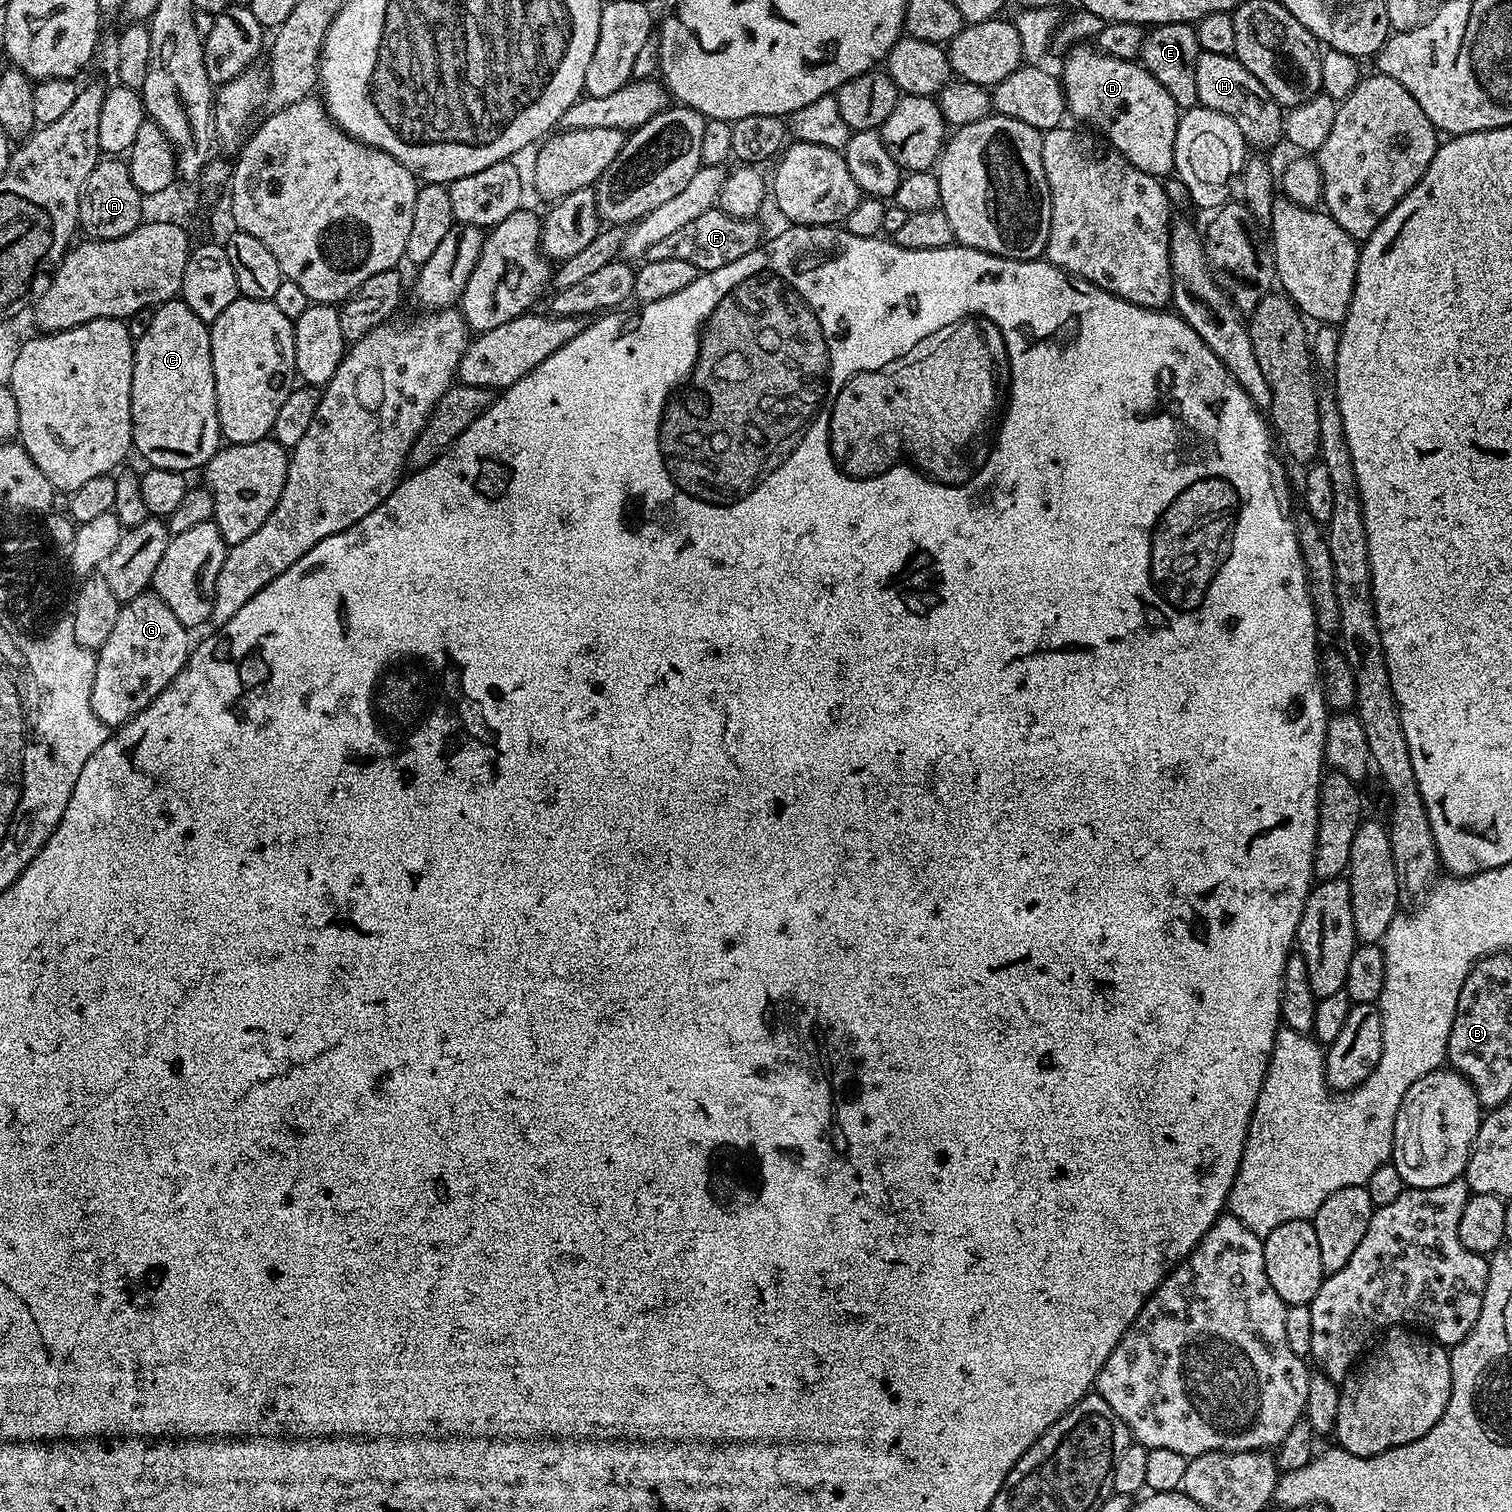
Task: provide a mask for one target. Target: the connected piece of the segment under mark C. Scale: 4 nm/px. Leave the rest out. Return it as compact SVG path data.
M177 298L167 300L165 304L159 305L152 312L152 320L146 326L146 334L142 334L135 341L132 354L132 393L130 394L130 406L132 407L132 443L135 451L141 452L149 461L153 468L165 468L185 474L191 473L191 468L203 469L208 463L208 459L221 447L222 437L220 434L220 423L218 422L218 410L216 409L216 387L214 386L214 366L212 365L212 355L210 354L210 328L190 306L186 306L183 299Z

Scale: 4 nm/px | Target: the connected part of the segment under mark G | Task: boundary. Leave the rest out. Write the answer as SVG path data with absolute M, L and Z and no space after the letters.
M145 594L127 601L121 607L110 638L106 638L104 645L95 653L96 669L90 702L94 706L94 714L98 714L101 722L115 730L146 706L150 706L150 702L154 702L154 698L158 698L158 694L162 694L162 690L166 690L166 686L170 686L172 679L184 668L190 651L188 636L189 629L182 622L178 622L178 618L174 618L174 610L170 610L170 606L162 602L162 598L155 594Z

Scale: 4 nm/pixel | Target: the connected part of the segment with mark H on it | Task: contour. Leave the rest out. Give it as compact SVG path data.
M1201 52L1194 70L1194 82L1198 85L1198 104L1232 118L1248 146L1261 144L1264 148L1272 148L1281 143L1285 113L1270 90L1266 90L1266 86L1262 86L1262 82L1258 82L1258 78L1254 78L1254 74L1250 74L1235 55Z

